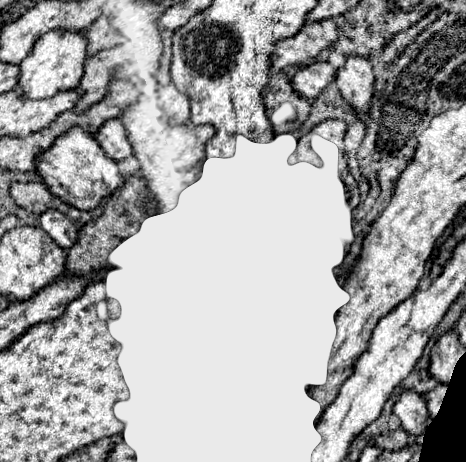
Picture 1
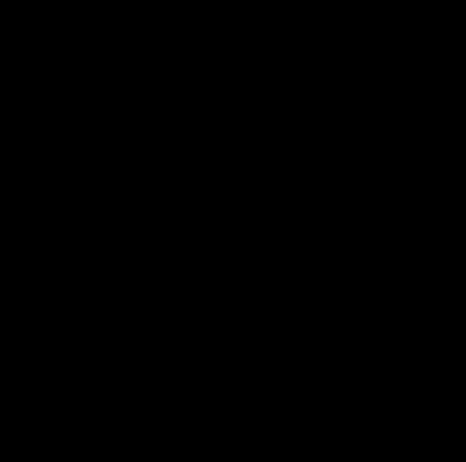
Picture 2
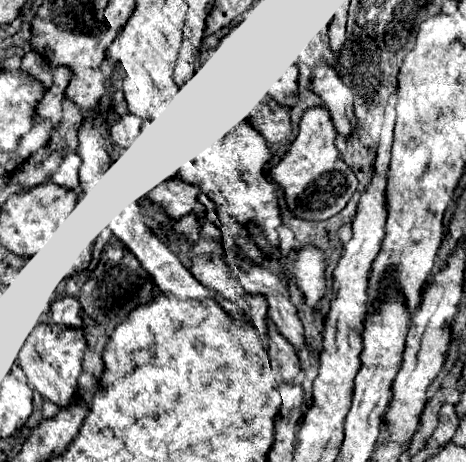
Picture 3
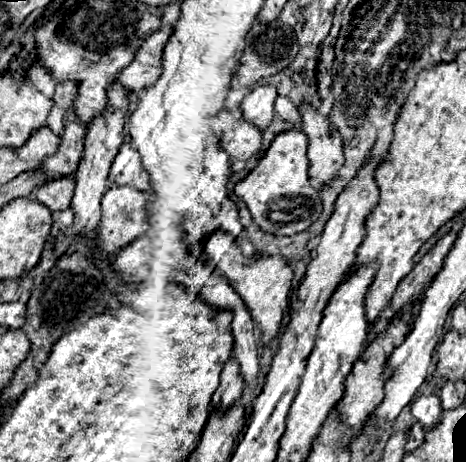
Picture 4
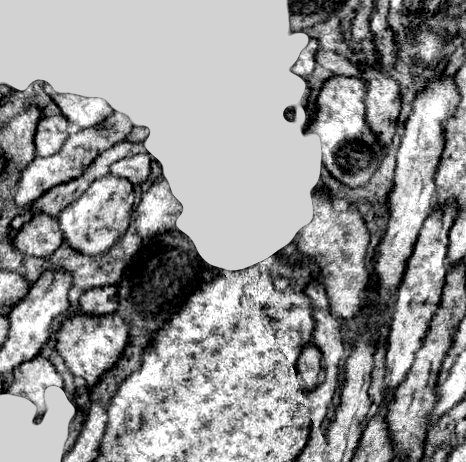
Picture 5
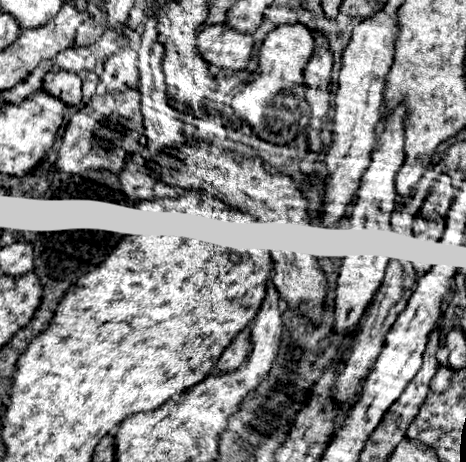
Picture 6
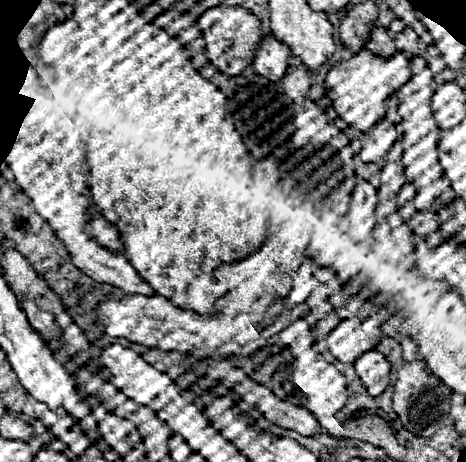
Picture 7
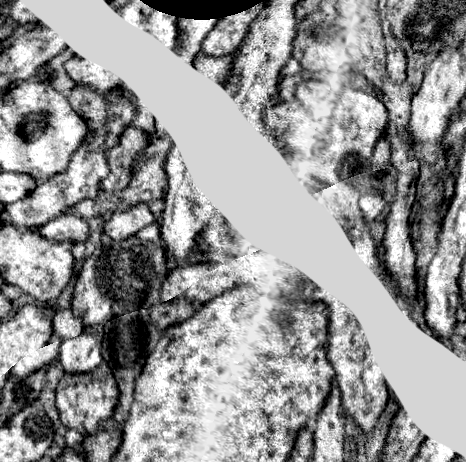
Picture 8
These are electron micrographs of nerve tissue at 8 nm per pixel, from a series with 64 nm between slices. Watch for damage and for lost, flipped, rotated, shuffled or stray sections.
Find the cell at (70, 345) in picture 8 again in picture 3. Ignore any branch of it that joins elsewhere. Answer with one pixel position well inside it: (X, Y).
(67, 312)

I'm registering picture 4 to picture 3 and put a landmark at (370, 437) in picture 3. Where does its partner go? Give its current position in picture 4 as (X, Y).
(301, 459)

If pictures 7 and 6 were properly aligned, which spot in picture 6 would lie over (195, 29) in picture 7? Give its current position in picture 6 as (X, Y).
(10, 352)

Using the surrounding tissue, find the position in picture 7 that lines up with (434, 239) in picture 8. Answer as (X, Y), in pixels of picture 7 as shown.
(201, 405)

